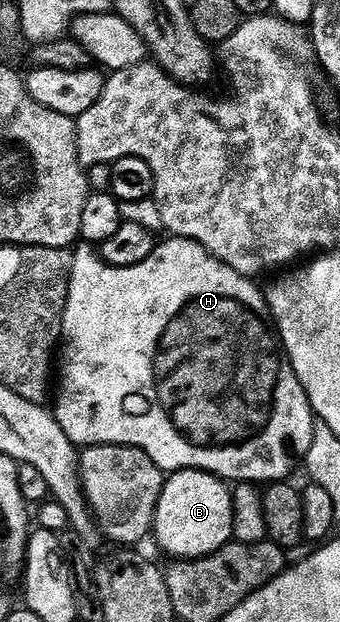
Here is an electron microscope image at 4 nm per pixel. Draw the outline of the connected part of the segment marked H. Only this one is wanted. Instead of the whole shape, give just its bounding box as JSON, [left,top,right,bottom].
[52,234,316,482]

